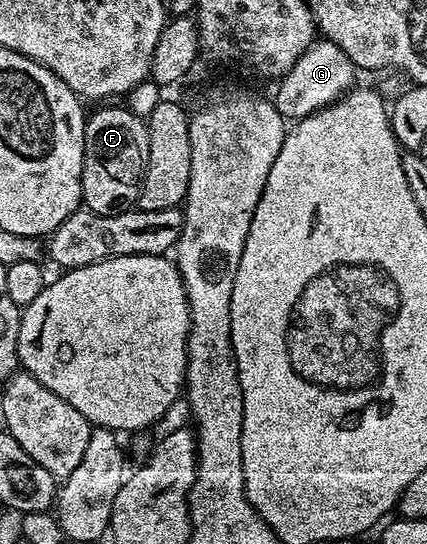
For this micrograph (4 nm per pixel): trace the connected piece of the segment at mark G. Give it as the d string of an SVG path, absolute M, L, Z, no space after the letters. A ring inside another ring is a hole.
M317 40L312 43L310 49L303 54L290 68L290 72L279 79L274 95L274 101L278 112L286 120L299 120L310 116L315 110L321 110L331 106L353 89L352 82L358 77L358 71L354 63L348 59L346 52L338 48L338 44L327 40Z

